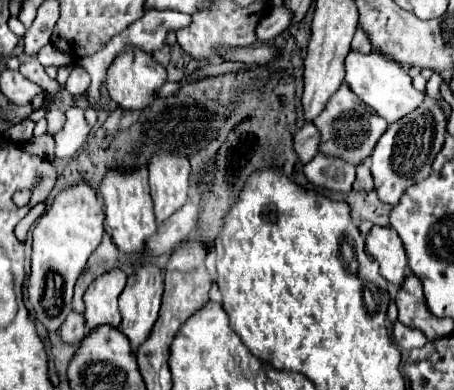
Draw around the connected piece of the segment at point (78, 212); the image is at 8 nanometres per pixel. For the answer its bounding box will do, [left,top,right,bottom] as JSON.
[26,184,104,332]

